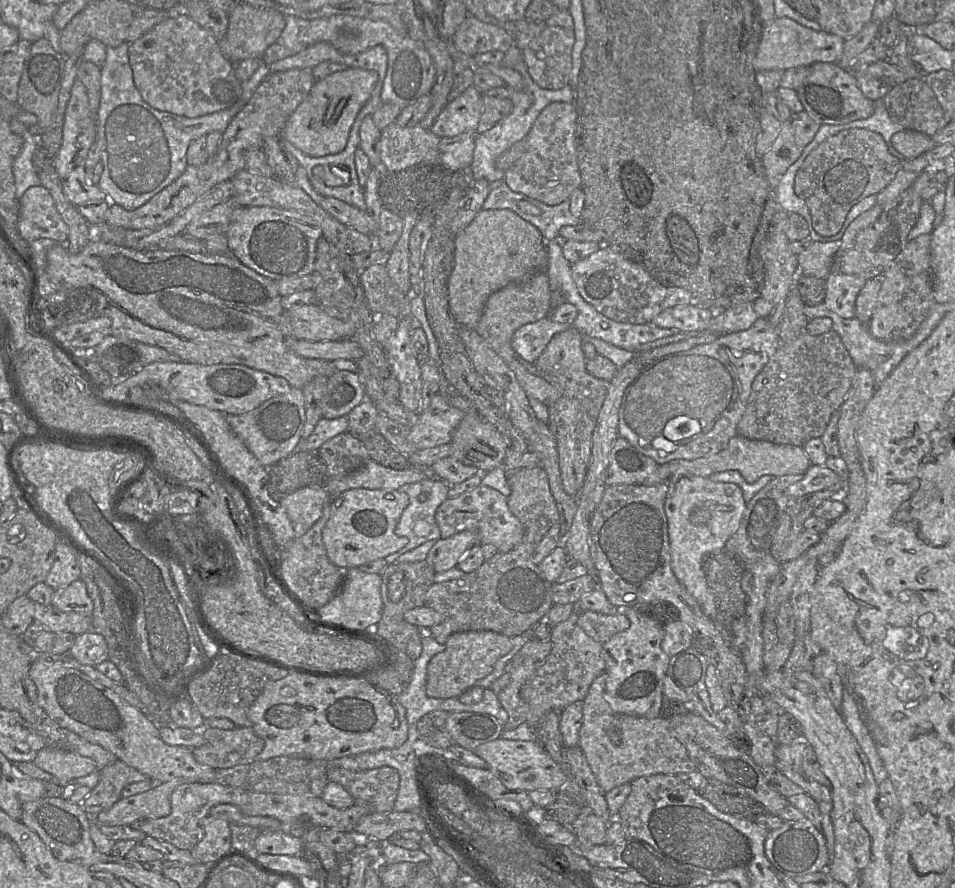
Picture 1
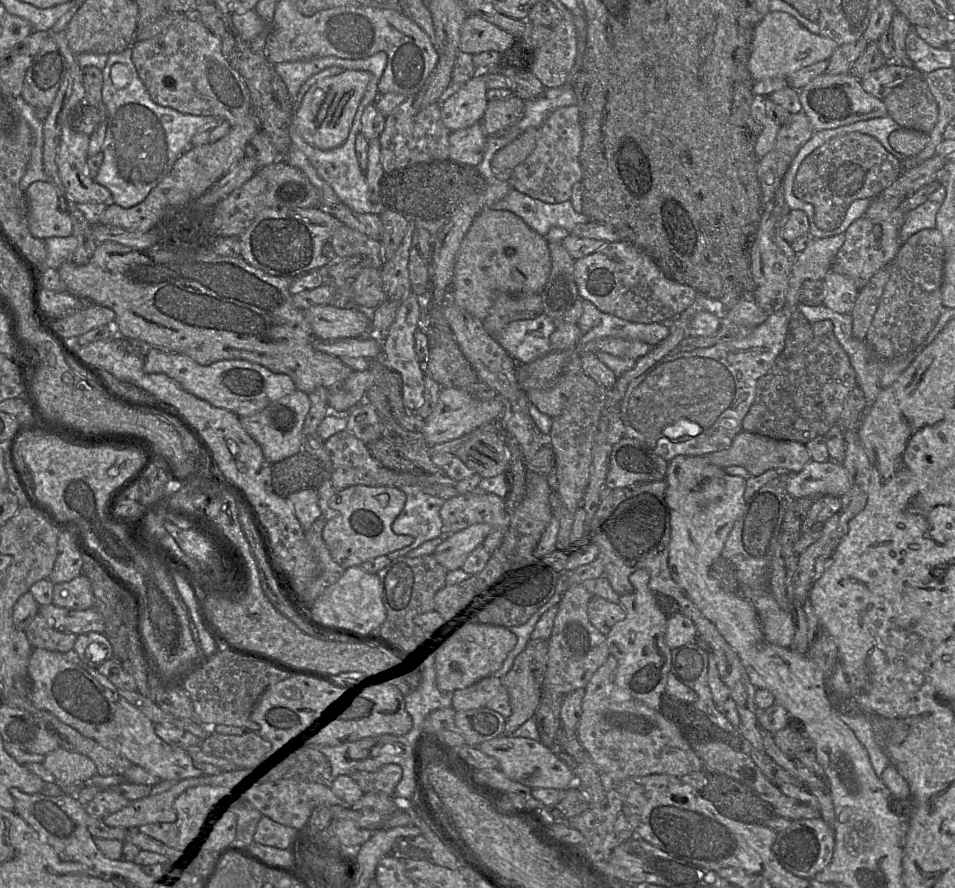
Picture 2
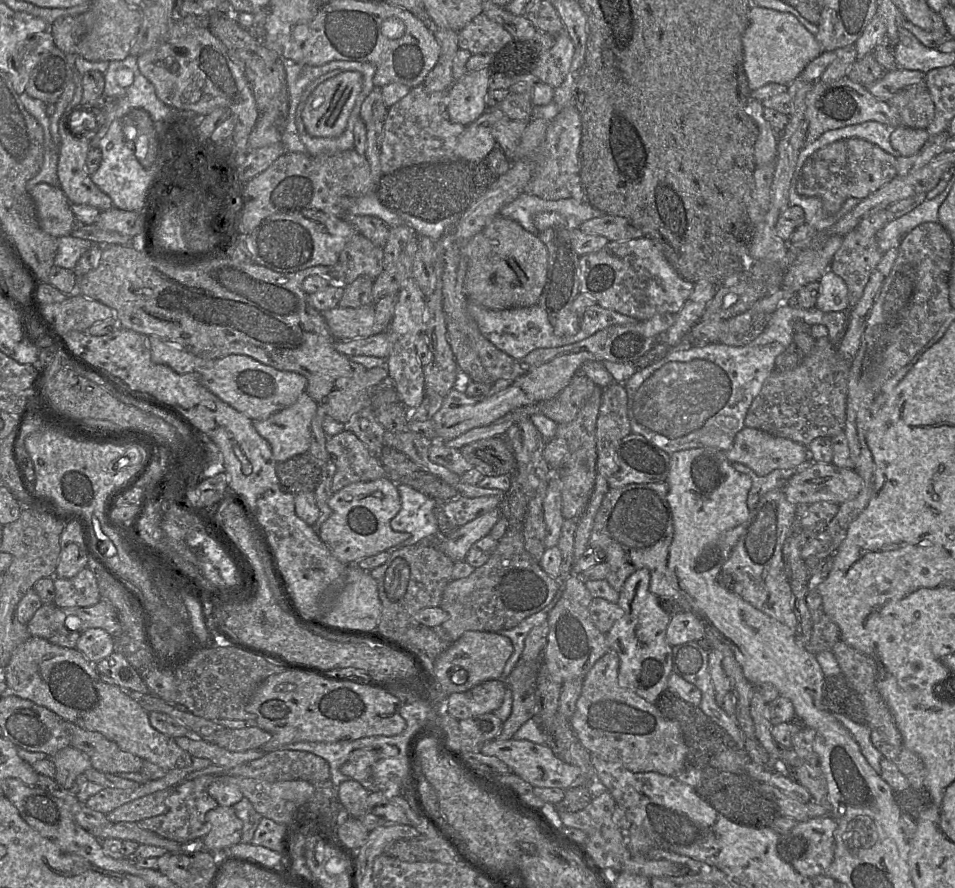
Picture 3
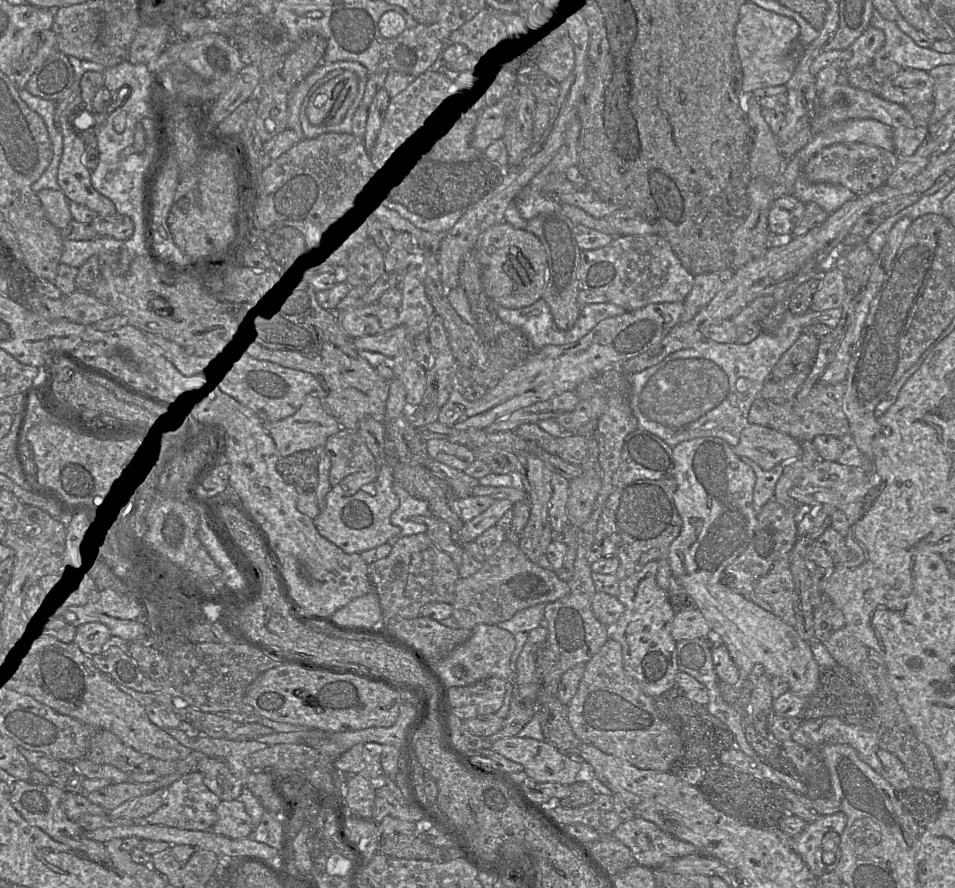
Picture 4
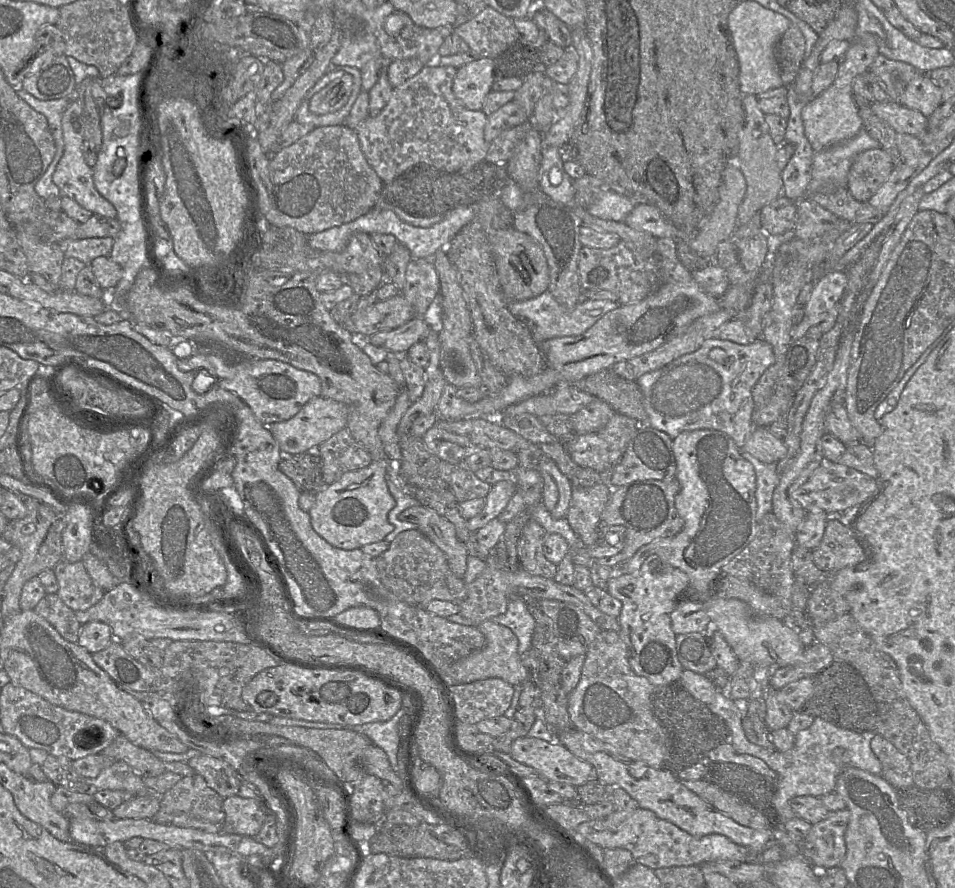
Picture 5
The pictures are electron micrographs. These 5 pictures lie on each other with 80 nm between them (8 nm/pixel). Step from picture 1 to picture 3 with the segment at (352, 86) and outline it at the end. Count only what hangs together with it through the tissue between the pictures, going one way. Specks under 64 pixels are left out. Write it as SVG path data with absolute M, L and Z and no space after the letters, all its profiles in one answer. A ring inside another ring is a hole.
M343 71L318 85L308 97L302 111L302 121L308 134L321 138L341 135L347 127L348 118L362 87L363 76L357 71Z

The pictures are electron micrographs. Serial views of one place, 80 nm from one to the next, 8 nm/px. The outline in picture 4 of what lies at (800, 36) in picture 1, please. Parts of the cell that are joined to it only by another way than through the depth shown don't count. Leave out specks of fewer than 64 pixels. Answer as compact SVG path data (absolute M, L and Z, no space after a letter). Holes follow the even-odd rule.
M751 1L742 5L735 42L743 69L744 94L751 95L762 88L787 84L798 64L793 42L800 37L800 32L798 23L789 17L766 10Z

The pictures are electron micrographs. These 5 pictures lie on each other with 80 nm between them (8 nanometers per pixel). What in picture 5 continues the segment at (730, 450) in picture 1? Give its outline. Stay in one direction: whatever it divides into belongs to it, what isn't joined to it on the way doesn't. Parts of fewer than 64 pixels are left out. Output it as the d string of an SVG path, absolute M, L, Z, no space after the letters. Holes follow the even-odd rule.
M754 427L741 450L764 463L778 462L787 455L784 440L771 433L767 427Z

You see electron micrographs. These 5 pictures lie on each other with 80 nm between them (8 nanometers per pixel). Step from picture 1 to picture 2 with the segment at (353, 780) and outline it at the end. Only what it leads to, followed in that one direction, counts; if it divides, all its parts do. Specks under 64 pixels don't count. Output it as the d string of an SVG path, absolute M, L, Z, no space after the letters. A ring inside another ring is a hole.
M389 764L375 772L352 772L349 776L359 785L364 794L384 793L392 797L402 778L402 770L395 764Z

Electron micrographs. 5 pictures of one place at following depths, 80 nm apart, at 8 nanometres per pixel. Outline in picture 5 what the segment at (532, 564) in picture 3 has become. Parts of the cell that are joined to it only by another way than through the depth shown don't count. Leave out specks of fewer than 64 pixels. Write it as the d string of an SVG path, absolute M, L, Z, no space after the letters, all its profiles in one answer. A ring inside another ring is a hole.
M493 551L485 561L487 564L486 568L473 582L466 584L466 597L459 604L459 613L469 619L473 626L478 626L486 620L492 620L493 617L504 614L507 611L510 599L522 598L524 600L536 601L551 599L572 603L580 607L601 629L620 631L618 618L600 611L592 604L586 592L575 588L573 585L564 585L558 583L555 579L532 575L522 567L515 571L504 570L495 565Z

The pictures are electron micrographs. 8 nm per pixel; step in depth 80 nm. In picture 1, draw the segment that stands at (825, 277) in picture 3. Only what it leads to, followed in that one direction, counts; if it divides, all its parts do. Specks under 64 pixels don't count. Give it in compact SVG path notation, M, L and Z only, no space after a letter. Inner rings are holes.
M830 272L826 277L826 308L842 318L854 318L857 295L866 282L862 276Z

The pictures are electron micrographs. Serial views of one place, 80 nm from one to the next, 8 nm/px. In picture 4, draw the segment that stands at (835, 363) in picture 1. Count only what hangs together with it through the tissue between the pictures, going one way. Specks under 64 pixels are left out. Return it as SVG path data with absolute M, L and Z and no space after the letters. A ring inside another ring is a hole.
M804 369L780 381L768 379L749 410L749 424L775 429L799 442L812 441L818 435L840 438L848 434L849 424L843 410L845 382L827 384L819 380L804 399L796 399L796 394L809 372L810 369Z

